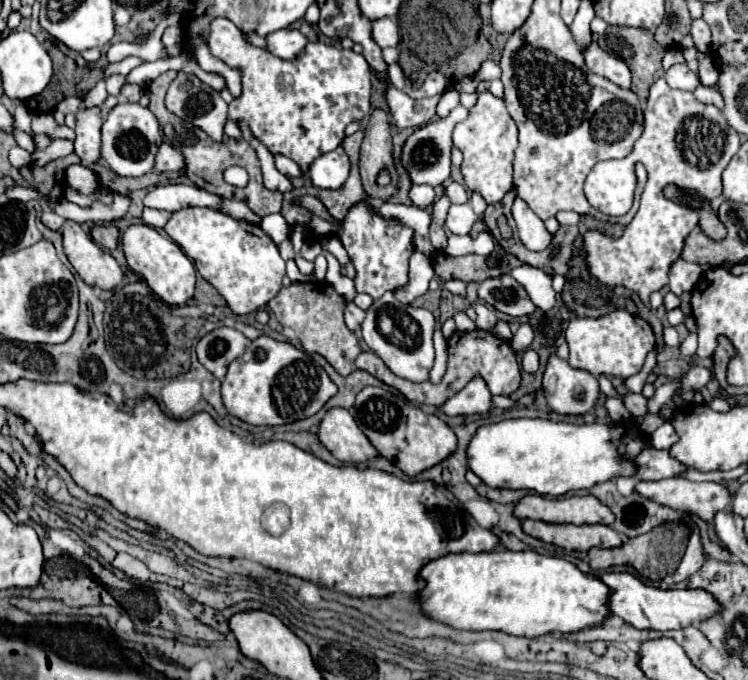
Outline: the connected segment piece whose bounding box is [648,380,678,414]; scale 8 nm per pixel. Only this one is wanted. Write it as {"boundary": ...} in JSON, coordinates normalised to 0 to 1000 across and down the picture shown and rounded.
{"boundary":[[[896,559],[896,562],[880,568],[877,579],[866,588],[866,609],[880,609],[882,597],[890,594],[898,585],[898,579],[901,579],[904,571],[906,571],[906,559]]]}

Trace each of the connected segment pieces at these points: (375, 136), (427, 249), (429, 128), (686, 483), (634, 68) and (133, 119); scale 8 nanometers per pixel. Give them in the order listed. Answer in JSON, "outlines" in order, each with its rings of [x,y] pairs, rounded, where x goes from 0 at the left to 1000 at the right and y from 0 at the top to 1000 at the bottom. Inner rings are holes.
{"outlines":[[[[503,159],[495,168],[492,188],[487,191],[487,209],[481,218],[481,256],[489,285],[495,291],[521,294],[532,282],[532,274],[513,274],[513,276],[503,274],[503,259],[511,247],[527,247],[524,200],[521,200],[519,165]]],[[[513,297],[505,312],[513,321],[524,321],[524,324],[535,326],[537,332],[545,332],[548,338],[553,338],[551,359],[553,359],[556,368],[567,371],[570,376],[575,376],[580,371],[580,365],[578,365],[574,351],[576,316],[570,309],[556,303],[543,303],[543,300]]],[[[612,156],[604,162],[599,174],[588,174],[583,179],[575,179],[564,188],[559,188],[540,212],[537,221],[537,241],[545,250],[553,271],[572,271],[572,274],[588,274],[602,262],[602,218],[604,218],[604,191],[607,185],[626,171],[626,162],[620,156]]],[[[890,703],[874,709],[853,709],[850,724],[888,741],[898,750],[914,750],[930,756],[949,771],[952,759],[976,744],[979,726],[960,709],[925,709],[914,703]]],[[[818,38],[816,44],[810,44],[810,50],[805,50],[799,56],[799,65],[813,76],[821,79],[824,85],[832,85],[842,106],[845,106],[845,129],[853,138],[853,144],[861,150],[866,144],[866,129],[888,109],[885,100],[885,82],[888,82],[888,71],[874,59],[874,50],[869,44],[858,44],[858,41],[837,41],[837,38]]],[[[155,153],[136,182],[136,232],[158,259],[193,259],[198,253],[206,253],[206,235],[214,209],[217,200],[211,194],[209,171],[187,153]]]]}

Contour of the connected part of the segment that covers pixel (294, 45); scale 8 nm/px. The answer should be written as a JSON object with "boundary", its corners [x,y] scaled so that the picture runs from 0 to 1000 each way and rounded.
{"boundary":[[[385,41],[364,47],[356,56],[356,62],[358,62],[358,74],[377,88],[396,85],[396,79],[412,65],[412,59],[401,44],[385,44]]]}

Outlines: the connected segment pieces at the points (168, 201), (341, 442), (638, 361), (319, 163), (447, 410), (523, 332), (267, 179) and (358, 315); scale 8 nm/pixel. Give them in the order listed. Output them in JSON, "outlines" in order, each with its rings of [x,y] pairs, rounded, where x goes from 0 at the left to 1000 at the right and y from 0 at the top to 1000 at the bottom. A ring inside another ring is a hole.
{"outlines":[[[[225,271],[225,274],[206,274],[198,279],[193,291],[195,306],[209,309],[225,309],[235,312],[249,303],[278,303],[278,306],[294,306],[294,288],[286,288],[275,279],[267,279],[265,274],[246,274],[246,271]]],[[[441,600],[433,609],[422,641],[455,679],[479,682],[505,671],[503,659],[481,635],[471,609],[460,600]]],[[[837,453],[821,456],[813,465],[802,468],[770,468],[759,476],[757,503],[762,509],[759,535],[765,541],[778,541],[791,547],[794,553],[816,553],[816,556],[842,556],[856,547],[861,538],[864,521],[874,512],[874,491],[866,474],[842,462]]],[[[455,215],[422,232],[414,244],[414,262],[420,274],[433,279],[452,279],[463,268],[465,256],[468,256],[468,235]]],[[[634,556],[614,578],[599,585],[586,603],[596,612],[615,612],[615,609],[647,609],[655,603],[652,568],[644,556]]],[[[698,476],[682,500],[682,507],[694,524],[709,509],[713,497],[714,485],[709,482],[709,476]]],[[[318,179],[318,188],[321,188],[321,194],[324,194],[324,203],[326,203],[326,206],[342,221],[342,226],[345,226],[345,235],[348,235],[348,241],[350,241],[350,256],[353,256],[353,274],[356,274],[358,279],[372,279],[372,282],[388,282],[388,279],[393,279],[390,268],[388,268],[380,256],[374,256],[374,253],[369,250],[366,232],[364,232],[361,221],[337,200],[337,194],[334,194],[332,185],[329,185],[329,179]]],[[[465,444],[463,450],[463,459],[460,459],[460,471],[463,471],[463,479],[473,488],[473,485],[481,485],[484,474],[487,474],[487,456],[481,456],[473,444]]]]}

